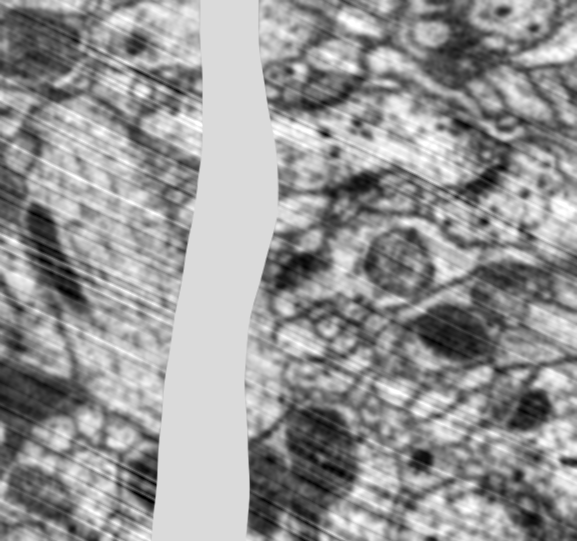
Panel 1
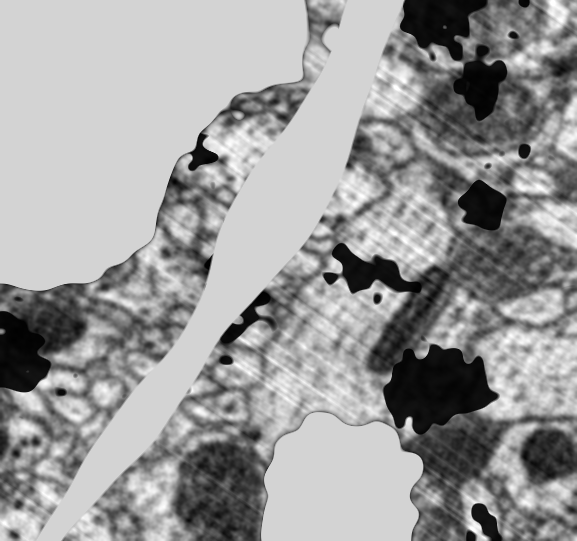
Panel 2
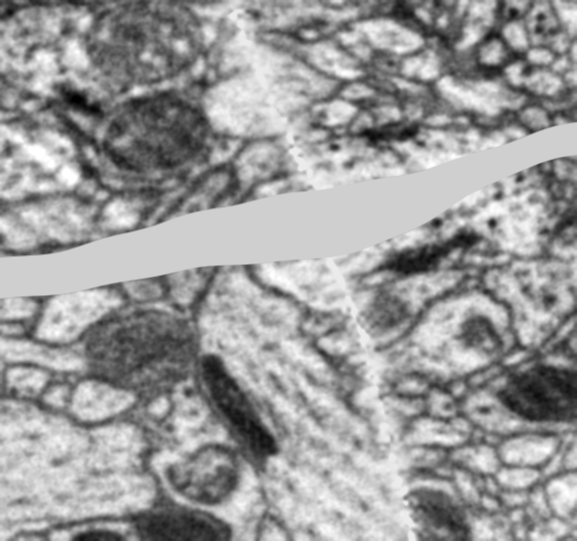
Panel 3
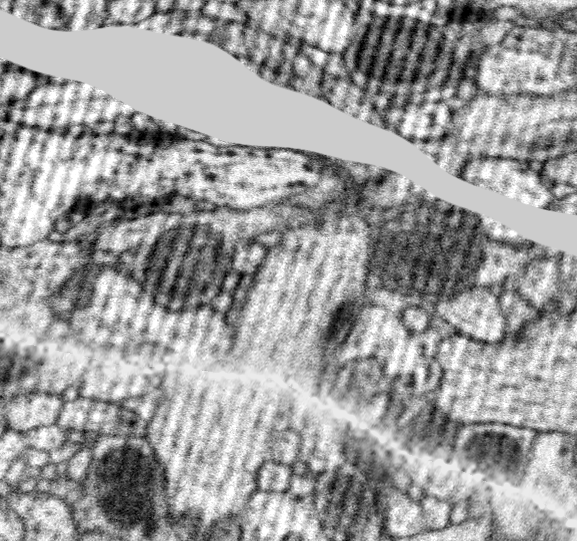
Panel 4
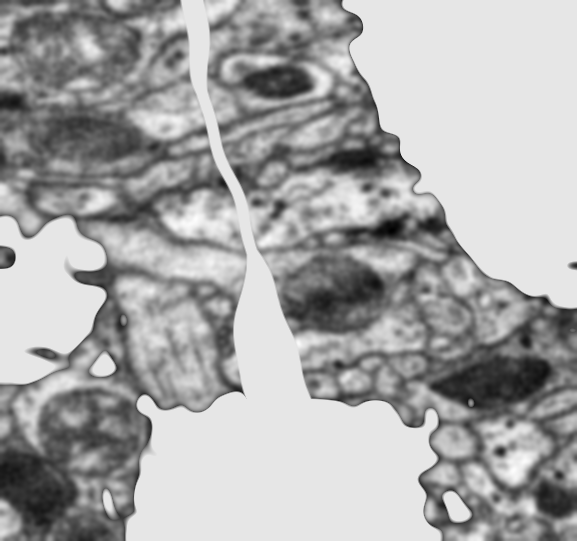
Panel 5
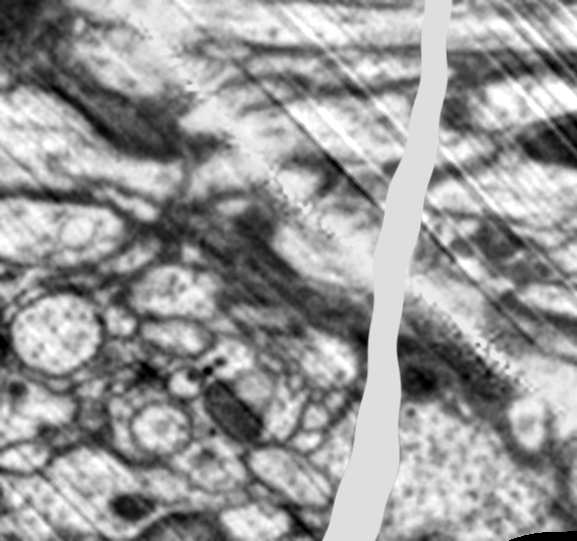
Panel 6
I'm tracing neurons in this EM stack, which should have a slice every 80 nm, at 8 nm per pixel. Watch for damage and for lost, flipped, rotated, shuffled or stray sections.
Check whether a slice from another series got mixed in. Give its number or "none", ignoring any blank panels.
6

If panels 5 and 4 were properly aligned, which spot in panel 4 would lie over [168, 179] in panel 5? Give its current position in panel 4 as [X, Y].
[336, 95]

